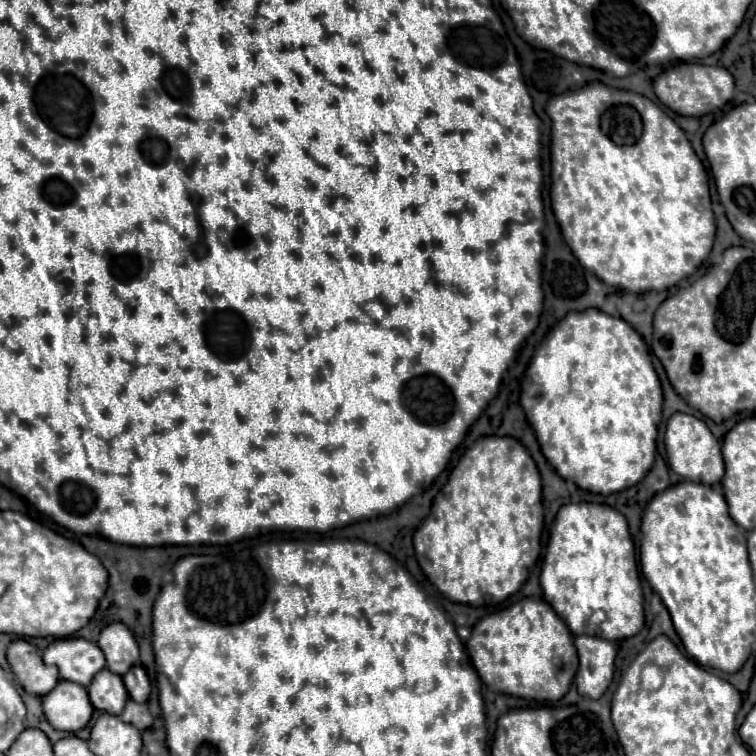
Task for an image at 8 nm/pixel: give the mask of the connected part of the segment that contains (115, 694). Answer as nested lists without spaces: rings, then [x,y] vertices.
[[[108,668],[96,674],[92,684],[88,686],[88,694],[90,694],[90,702],[94,704],[94,708],[104,710],[114,716],[122,714],[124,704],[128,702],[128,692],[122,682],[122,676],[112,674]]]

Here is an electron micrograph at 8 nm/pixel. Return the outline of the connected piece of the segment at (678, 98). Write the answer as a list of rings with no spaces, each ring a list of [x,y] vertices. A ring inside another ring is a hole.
[[[678,64],[674,68],[668,68],[654,80],[654,92],[664,106],[682,116],[704,116],[722,108],[726,102],[732,100],[734,78],[726,68],[720,66]]]

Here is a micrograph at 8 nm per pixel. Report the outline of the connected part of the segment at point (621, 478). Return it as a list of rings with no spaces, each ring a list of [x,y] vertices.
[[[584,310],[584,312],[570,312],[568,318],[560,320],[558,326],[554,328],[554,332],[536,348],[536,354],[524,374],[524,382],[522,382],[522,396],[520,396],[520,404],[526,412],[528,422],[532,424],[536,438],[540,442],[542,454],[548,458],[550,466],[564,478],[574,482],[576,486],[580,486],[582,490],[588,490],[592,494],[612,494],[612,492],[620,492],[624,488],[634,486],[638,480],[642,480],[648,470],[654,464],[654,454],[656,454],[656,436],[658,436],[658,422],[662,416],[662,386],[658,376],[654,376],[654,368],[650,362],[650,354],[648,348],[642,340],[642,336],[622,318],[604,314],[602,310]]]

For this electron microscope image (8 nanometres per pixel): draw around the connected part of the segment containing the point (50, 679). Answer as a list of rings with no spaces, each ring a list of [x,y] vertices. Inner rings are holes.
[[[14,640],[8,646],[8,664],[22,688],[34,696],[46,696],[60,680],[56,666],[46,666],[38,648],[26,640]]]

